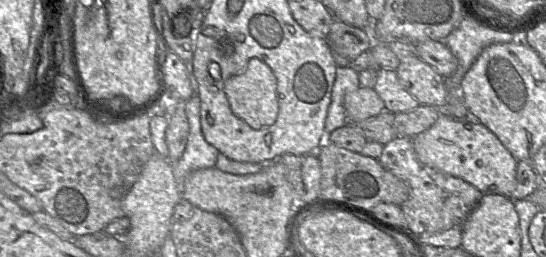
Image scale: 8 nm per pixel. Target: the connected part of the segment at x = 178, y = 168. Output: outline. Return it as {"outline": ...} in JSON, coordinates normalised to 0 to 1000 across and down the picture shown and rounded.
{"outline":[[[353,370],[339,393],[337,428],[346,482],[342,560],[332,615],[322,634],[317,634],[317,677],[324,716],[330,720],[330,747],[332,716],[348,669],[370,654],[394,650],[396,623],[401,603],[401,588],[379,556],[372,533],[366,479],[366,389],[363,374]]]}

